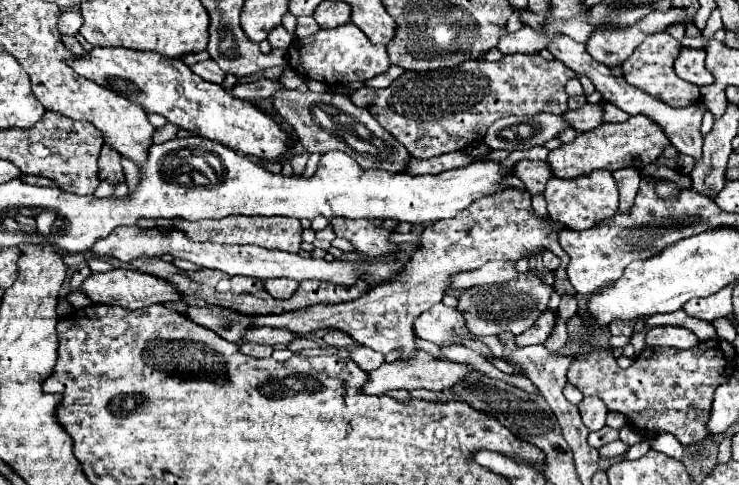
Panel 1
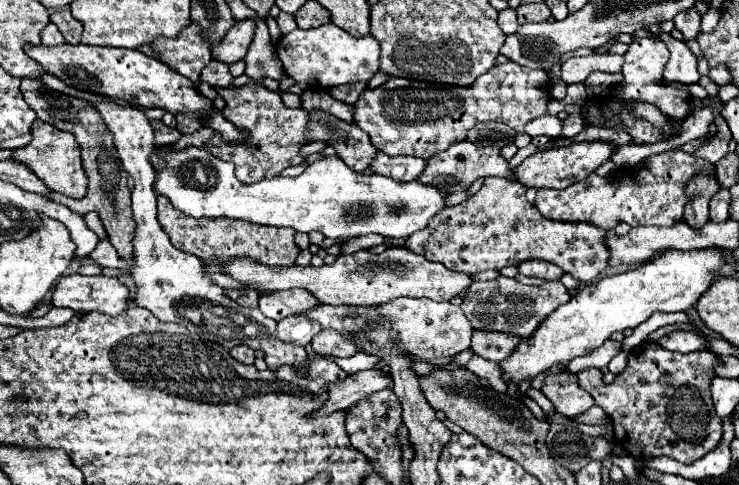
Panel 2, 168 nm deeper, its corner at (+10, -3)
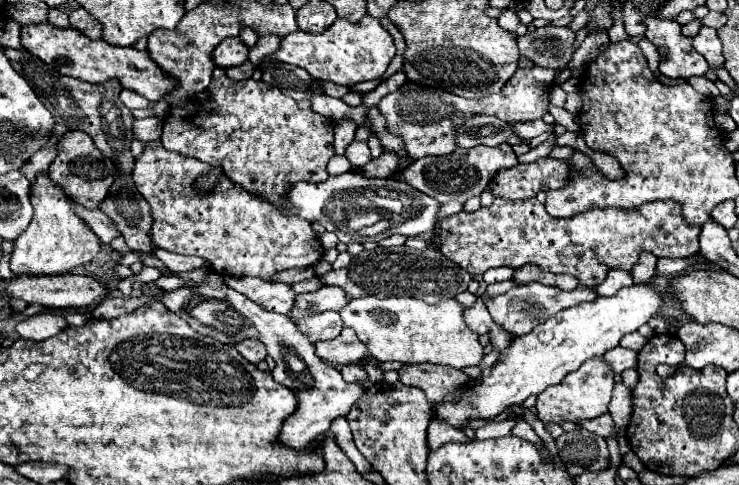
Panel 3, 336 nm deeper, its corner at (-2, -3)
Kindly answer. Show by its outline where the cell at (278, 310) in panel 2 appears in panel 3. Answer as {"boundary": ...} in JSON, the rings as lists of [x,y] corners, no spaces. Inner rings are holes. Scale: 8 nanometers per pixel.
{"boundary":[[[322,286],[314,292],[298,294],[294,300],[294,306],[290,310],[290,318],[300,320],[304,316],[320,314],[326,310],[340,310],[340,308],[344,308],[344,304],[348,304],[348,298],[344,296],[344,292],[340,288]]]}

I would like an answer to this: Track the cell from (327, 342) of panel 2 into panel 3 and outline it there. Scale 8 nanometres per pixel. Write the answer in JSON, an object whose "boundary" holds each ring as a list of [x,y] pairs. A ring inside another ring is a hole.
{"boundary":[[[344,328],[340,336],[328,342],[316,342],[316,354],[326,360],[332,366],[344,366],[344,364],[354,364],[360,362],[366,354],[368,348],[358,340],[356,332],[352,328]]]}

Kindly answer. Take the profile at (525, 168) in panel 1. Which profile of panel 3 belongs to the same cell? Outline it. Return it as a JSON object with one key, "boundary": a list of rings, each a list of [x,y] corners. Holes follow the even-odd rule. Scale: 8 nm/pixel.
{"boundary":[[[500,144],[496,148],[488,146],[476,146],[476,148],[458,148],[456,152],[448,156],[428,156],[412,162],[402,174],[396,174],[396,180],[402,180],[410,184],[412,188],[418,188],[420,192],[440,200],[442,204],[448,200],[458,200],[464,204],[472,196],[480,196],[482,190],[490,184],[490,180],[504,168],[516,166],[518,158],[510,144]]]}

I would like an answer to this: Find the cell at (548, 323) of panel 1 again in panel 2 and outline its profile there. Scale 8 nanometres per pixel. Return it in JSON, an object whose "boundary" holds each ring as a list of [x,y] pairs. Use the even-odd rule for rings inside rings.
{"boundary":[[[474,330],[472,352],[486,358],[486,360],[502,362],[514,352],[518,342],[520,342],[518,336],[508,336],[502,332],[476,332]]]}

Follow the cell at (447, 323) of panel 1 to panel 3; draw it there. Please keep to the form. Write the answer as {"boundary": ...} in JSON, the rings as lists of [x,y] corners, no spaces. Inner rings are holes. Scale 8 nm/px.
{"boundary":[[[356,298],[350,300],[342,310],[344,326],[352,328],[360,342],[366,344],[370,354],[380,362],[400,360],[404,364],[420,364],[432,362],[450,368],[464,370],[468,366],[476,366],[484,348],[478,342],[476,332],[472,332],[464,322],[466,306],[456,298],[442,298],[436,304],[426,304],[418,298]]]}

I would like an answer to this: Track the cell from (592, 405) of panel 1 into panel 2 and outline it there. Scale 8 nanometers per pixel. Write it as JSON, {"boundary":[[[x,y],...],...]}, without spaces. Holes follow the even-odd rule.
{"boundary":[[[560,372],[546,376],[540,392],[554,404],[556,412],[562,416],[578,416],[594,406],[592,396],[580,388],[576,374]]]}

